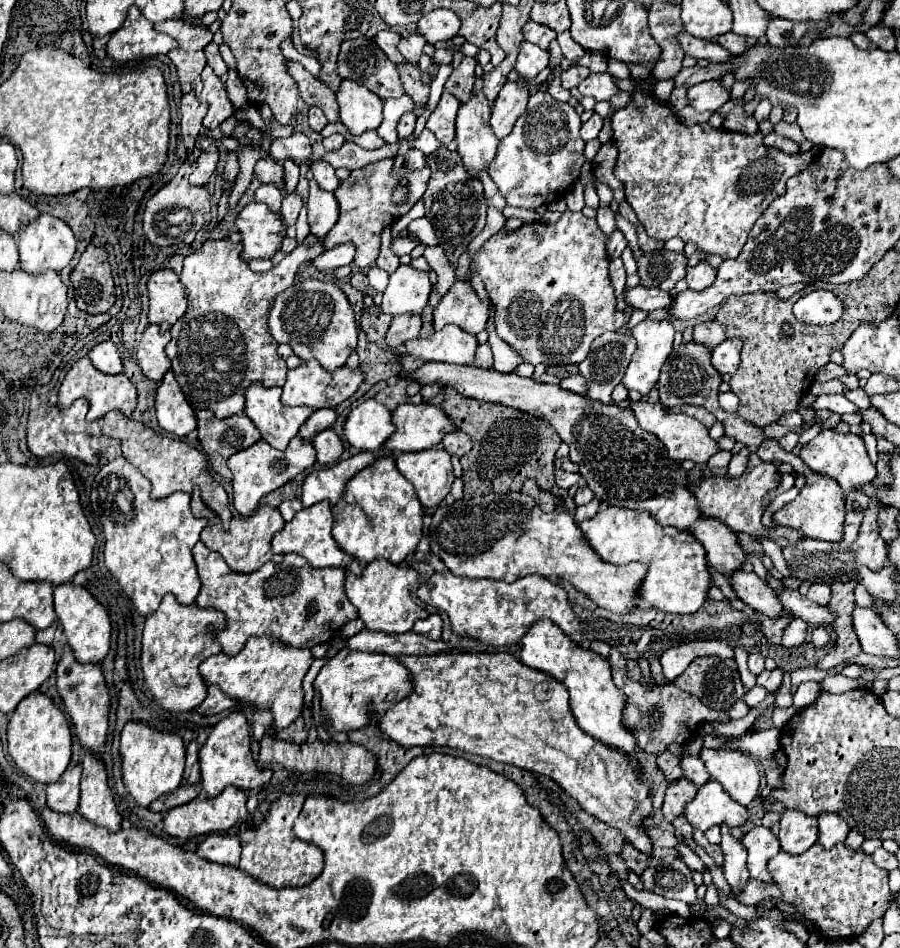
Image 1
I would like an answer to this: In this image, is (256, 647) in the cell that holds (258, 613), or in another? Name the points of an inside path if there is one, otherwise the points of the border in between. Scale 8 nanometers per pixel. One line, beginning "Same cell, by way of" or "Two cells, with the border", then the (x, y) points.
Two cells, with the border (222, 653), (227, 656), (236, 656), (243, 650), (247, 640), (253, 636), (269, 637), (273, 640), (278, 640), (283, 646), (292, 649), (311, 649)

